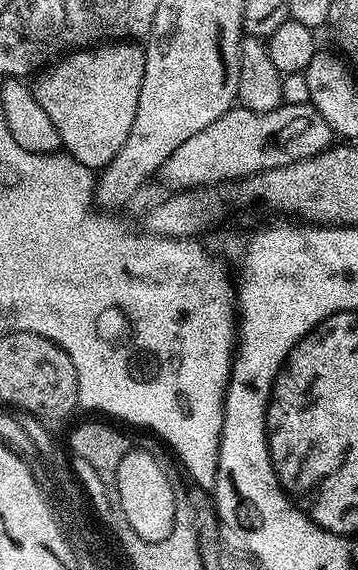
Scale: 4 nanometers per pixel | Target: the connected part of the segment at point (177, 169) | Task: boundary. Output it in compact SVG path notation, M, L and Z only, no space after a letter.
M306 101L292 106L281 104L269 112L253 112L232 108L225 112L209 128L201 128L197 136L189 136L169 160L165 160L161 179L175 192L190 192L196 188L211 188L214 182L234 183L273 168L285 168L297 164L297 160L309 160L322 154L333 144L333 135L325 116Z

